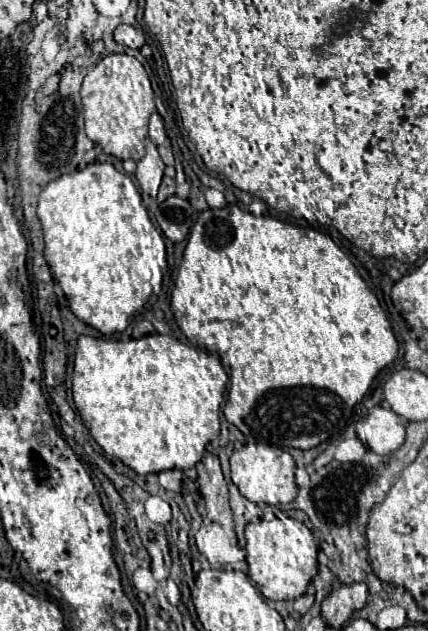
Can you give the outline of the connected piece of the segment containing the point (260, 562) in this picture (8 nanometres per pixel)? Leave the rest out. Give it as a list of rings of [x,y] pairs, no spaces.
[[[277,507],[267,508],[259,509],[259,513],[245,527],[245,559],[249,565],[249,579],[271,601],[297,599],[305,593],[309,581],[317,575],[319,543],[303,523],[289,519]]]

